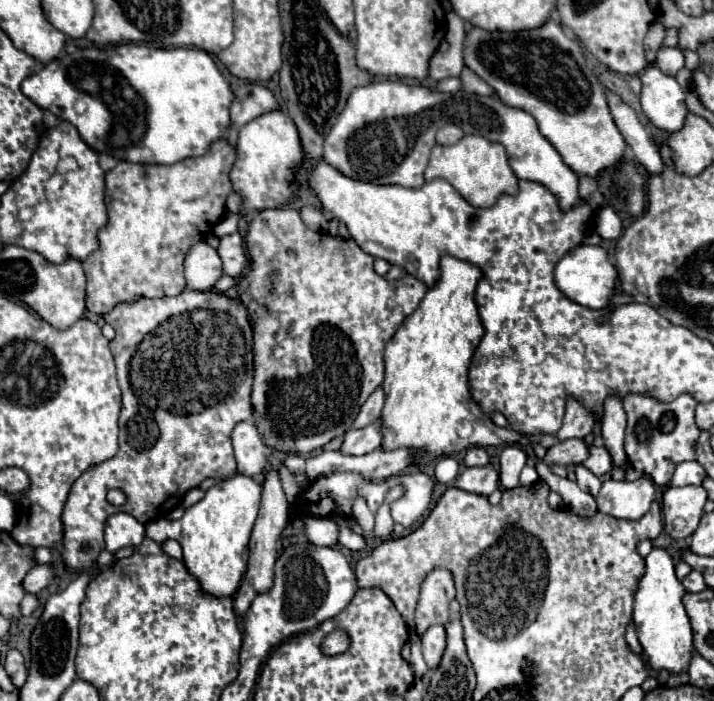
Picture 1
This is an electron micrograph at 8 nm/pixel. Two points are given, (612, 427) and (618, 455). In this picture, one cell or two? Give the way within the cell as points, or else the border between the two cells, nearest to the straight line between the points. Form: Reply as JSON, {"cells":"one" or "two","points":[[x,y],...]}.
{"cells":"one","points":[[614,441]]}

